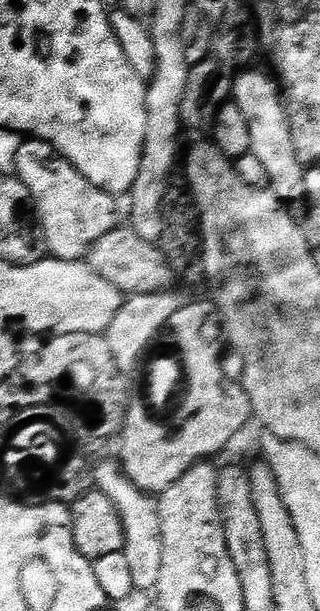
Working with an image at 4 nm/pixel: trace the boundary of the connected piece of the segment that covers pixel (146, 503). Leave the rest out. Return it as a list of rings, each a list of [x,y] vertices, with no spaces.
[[[117,461],[97,462],[94,468],[94,483],[97,492],[102,493],[116,507],[125,531],[123,553],[131,568],[133,587],[137,592],[153,592],[159,583],[163,567],[163,540],[161,538],[160,517],[157,502],[140,492],[126,477]]]

